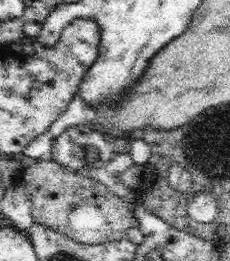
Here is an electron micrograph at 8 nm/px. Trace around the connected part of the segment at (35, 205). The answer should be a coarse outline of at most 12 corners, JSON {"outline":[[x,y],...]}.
{"outline":[[40,159],[17,177],[35,223],[74,241],[126,236],[132,207]]}

